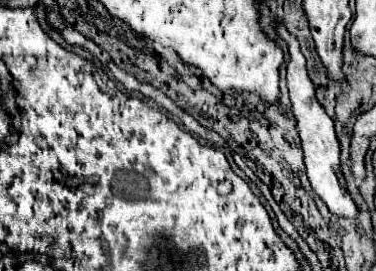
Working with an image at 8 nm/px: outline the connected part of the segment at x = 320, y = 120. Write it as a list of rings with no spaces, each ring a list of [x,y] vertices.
[[[277,25],[277,33],[289,45],[291,61],[287,65],[287,85],[289,85],[293,115],[297,119],[297,129],[299,129],[299,135],[301,135],[301,141],[303,141],[303,155],[305,155],[309,181],[311,181],[315,193],[321,197],[321,201],[329,207],[329,211],[335,217],[343,217],[343,219],[353,221],[353,219],[357,219],[359,209],[357,209],[355,201],[351,199],[351,195],[347,193],[347,189],[343,185],[343,177],[341,177],[341,145],[337,141],[335,129],[333,129],[333,119],[325,113],[325,109],[321,107],[321,103],[315,97],[315,87],[313,87],[313,83],[311,83],[311,79],[307,75],[305,57],[299,51],[297,39],[291,33],[287,33],[287,29],[283,25]]]

